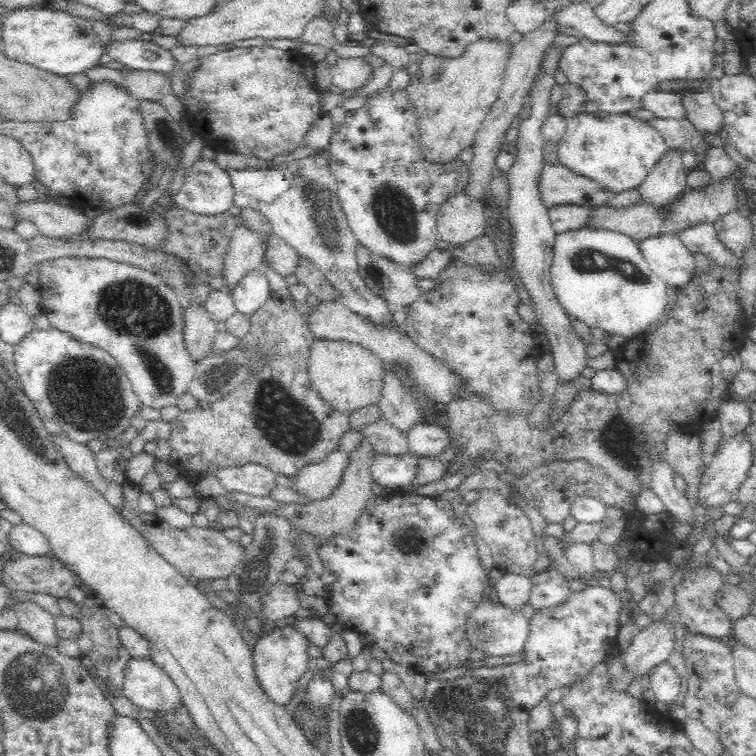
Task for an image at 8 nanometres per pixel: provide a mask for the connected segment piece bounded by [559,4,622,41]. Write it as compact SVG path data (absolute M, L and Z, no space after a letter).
M586 5L570 6L568 9L559 12L563 27L573 27L579 31L579 36L586 36L592 39L602 39L602 41L619 41L622 33L616 31L613 26L604 23Z

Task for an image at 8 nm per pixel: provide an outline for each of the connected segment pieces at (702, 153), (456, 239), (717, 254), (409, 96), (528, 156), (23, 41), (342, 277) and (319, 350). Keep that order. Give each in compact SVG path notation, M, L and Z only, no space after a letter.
M655 118L651 124L663 132L673 151L694 154L702 163L712 150L712 144L700 133L688 118Z
M468 189L449 194L440 205L437 233L451 246L460 246L485 234L485 204L472 197Z
M713 222L693 224L680 230L678 235L692 253L704 254L716 267L730 275L740 278L749 268L743 254L737 255L720 241Z
M480 40L460 57L424 57L418 62L420 70L410 76L402 90L405 101L416 117L417 148L429 164L452 164L460 152L471 148L476 134L486 118L492 103L497 99L503 83L506 60L512 47L505 42Z
M555 48L544 56L544 68L546 72L533 82L533 86L529 91L532 102L528 117L522 121L519 138L516 141L518 153L516 161L511 166L510 173L510 198L508 207L510 207L510 219L514 225L514 237L516 237L516 260L514 267L518 271L519 277L524 282L530 296L532 296L532 308L538 318L538 322L543 326L545 336L548 339L550 350L554 356L555 372L558 375L562 386L570 386L574 384L578 378L582 378L582 372L588 368L588 354L586 347L582 341L575 335L572 327L568 324L564 307L558 302L556 293L551 285L549 274L550 266L552 266L553 244L557 232L553 229L548 209L541 205L535 191L537 174L541 164L544 163L543 146L546 142L540 137L540 126L549 115L549 99L550 88L556 82L553 73L557 70L558 58L560 51Z
M47 5L15 10L3 17L2 42L5 54L32 66L40 66L60 76L84 74L100 65L106 46L94 30L93 20L70 16L62 11L49 10Z
M319 153L282 164L272 169L225 168L233 188L232 205L254 207L262 211L271 224L271 232L281 236L296 252L310 260L332 285L335 296L352 312L379 330L405 334L405 324L394 318L395 308L388 299L372 291L359 274L357 250L359 242L347 223L337 193L337 182L329 171L329 163Z
M317 340L312 346L310 352L310 364L308 364L308 372L314 389L320 392L324 401L330 406L340 410L348 410L352 412L354 409L377 404L380 395L383 392L385 377L387 370L385 362L378 357L374 351L364 347L360 343L354 343L345 340Z

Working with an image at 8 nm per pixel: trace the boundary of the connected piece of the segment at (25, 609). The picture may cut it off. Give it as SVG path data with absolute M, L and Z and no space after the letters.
M23 602L17 611L22 632L48 648L56 648L58 637L53 633L54 617L33 602Z

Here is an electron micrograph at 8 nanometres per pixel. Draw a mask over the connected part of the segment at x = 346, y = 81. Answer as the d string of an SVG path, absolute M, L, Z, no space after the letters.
M357 57L354 59L338 59L336 66L330 71L334 85L343 90L357 93L360 88L368 86L376 76L376 69L370 60Z

